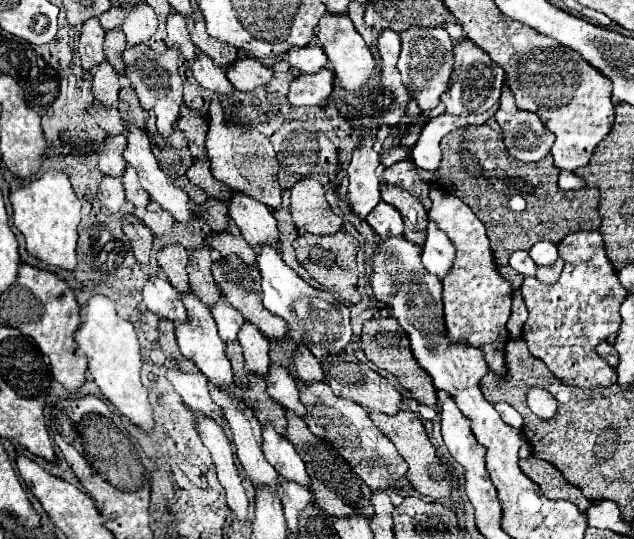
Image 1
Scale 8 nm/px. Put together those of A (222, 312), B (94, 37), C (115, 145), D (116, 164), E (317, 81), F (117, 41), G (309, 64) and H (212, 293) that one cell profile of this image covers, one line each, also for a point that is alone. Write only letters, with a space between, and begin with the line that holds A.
A
B
C D
E
F
G
H

